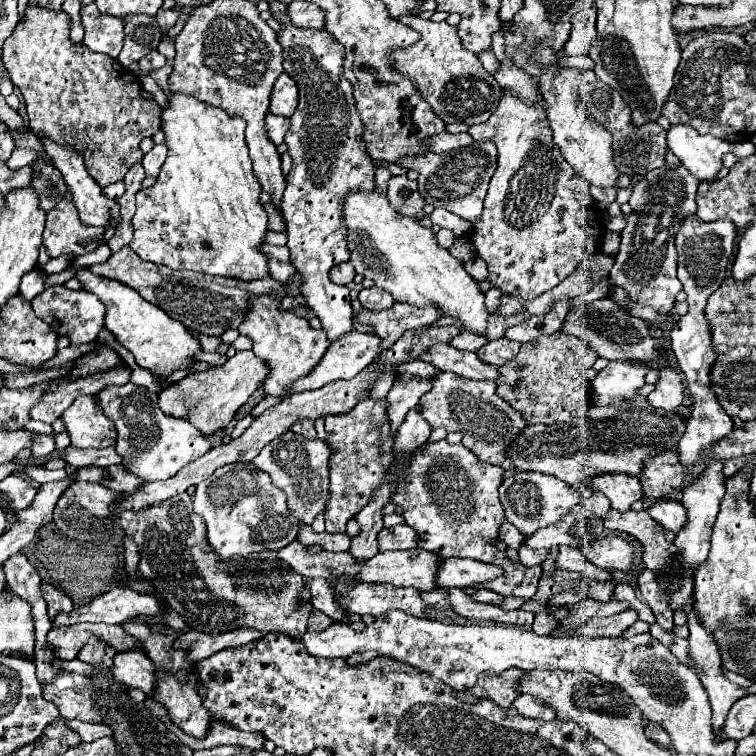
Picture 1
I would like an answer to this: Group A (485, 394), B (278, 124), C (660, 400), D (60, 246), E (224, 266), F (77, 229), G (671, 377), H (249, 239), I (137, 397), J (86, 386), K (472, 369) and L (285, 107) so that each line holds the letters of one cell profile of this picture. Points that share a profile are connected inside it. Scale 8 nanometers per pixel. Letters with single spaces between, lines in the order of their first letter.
A
B
C G
D F
E H
I
J
K
L

